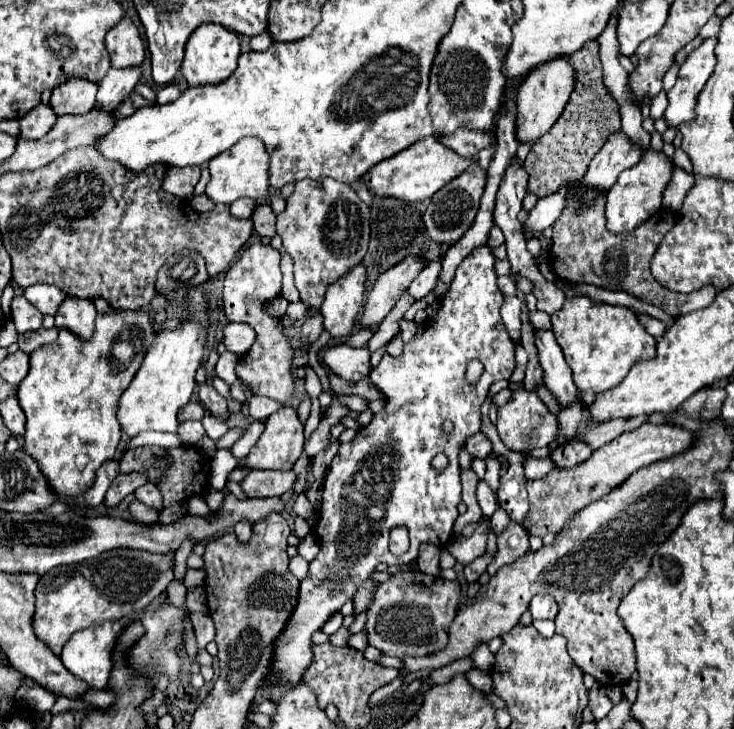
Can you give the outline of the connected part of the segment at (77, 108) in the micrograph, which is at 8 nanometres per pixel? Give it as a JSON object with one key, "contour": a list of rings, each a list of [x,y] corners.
{"contour":[[[70,78],[54,88],[50,104],[58,116],[64,114],[86,114],[96,104],[98,84],[84,78]]]}

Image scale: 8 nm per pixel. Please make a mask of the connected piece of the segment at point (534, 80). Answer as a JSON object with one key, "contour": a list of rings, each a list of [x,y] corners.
{"contour":[[[556,60],[556,64],[544,64],[544,68],[536,68],[528,80],[518,88],[516,96],[516,140],[536,144],[538,138],[542,138],[560,118],[560,112],[564,110],[570,92],[572,92],[572,78],[574,68],[568,64],[568,60]]]}

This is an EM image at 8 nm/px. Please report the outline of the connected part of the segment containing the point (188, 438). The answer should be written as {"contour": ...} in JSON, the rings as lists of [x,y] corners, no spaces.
{"contour":[[[194,420],[182,422],[178,428],[178,436],[184,444],[194,446],[204,436],[204,426],[202,426],[202,422],[194,422]]]}

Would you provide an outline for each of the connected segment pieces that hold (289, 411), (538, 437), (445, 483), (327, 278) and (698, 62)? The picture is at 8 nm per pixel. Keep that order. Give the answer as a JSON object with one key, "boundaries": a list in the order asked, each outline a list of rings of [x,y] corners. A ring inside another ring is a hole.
{"boundaries":[[[[284,406],[276,410],[256,446],[246,456],[242,468],[260,470],[292,470],[304,446],[304,424],[298,420],[294,408]]],[[[518,388],[512,392],[510,400],[498,408],[496,430],[498,430],[498,436],[506,444],[508,450],[530,452],[534,448],[548,446],[554,440],[556,428],[558,428],[556,416],[552,416],[552,412],[544,406],[544,402],[536,396],[536,392],[528,392],[528,390]]],[[[488,246],[476,248],[456,268],[454,280],[440,300],[436,318],[426,322],[420,336],[414,336],[408,344],[404,344],[404,352],[400,358],[392,358],[386,352],[380,364],[370,372],[370,384],[384,394],[384,412],[374,414],[372,422],[360,428],[352,442],[340,444],[338,454],[332,460],[330,472],[324,480],[322,510],[316,524],[320,552],[316,560],[310,562],[308,578],[300,582],[300,604],[296,606],[292,620],[288,622],[284,636],[276,640],[276,660],[272,666],[272,674],[278,676],[278,682],[274,688],[260,688],[260,698],[270,698],[272,692],[286,692],[288,688],[302,684],[302,672],[312,660],[310,636],[320,630],[330,614],[338,612],[340,606],[352,598],[356,590],[354,586],[360,586],[364,580],[368,580],[378,564],[410,564],[416,560],[422,542],[436,542],[440,548],[448,544],[452,526],[458,518],[456,506],[462,492],[458,454],[464,448],[466,440],[480,430],[480,406],[486,400],[488,388],[496,380],[510,378],[514,370],[514,342],[510,340],[500,318],[500,306],[504,302],[504,296],[496,284],[498,276],[494,272],[494,260],[496,258]],[[470,360],[478,360],[484,366],[482,376],[474,384],[466,380],[466,366]],[[446,420],[454,424],[452,432],[442,430],[442,424]],[[438,452],[444,452],[448,456],[448,466],[444,470],[436,470],[432,466],[432,458]],[[396,526],[408,528],[410,534],[410,550],[402,556],[394,556],[388,550],[388,536],[390,530]]],[[[298,180],[286,210],[276,218],[276,232],[294,260],[296,288],[310,310],[320,310],[326,288],[356,268],[368,250],[370,208],[338,180]]],[[[716,38],[704,40],[700,48],[696,48],[680,66],[678,80],[674,88],[668,92],[668,108],[664,112],[664,120],[668,128],[678,130],[682,124],[688,124],[696,118],[694,106],[698,102],[698,94],[706,86],[710,74],[716,66]]]]}

